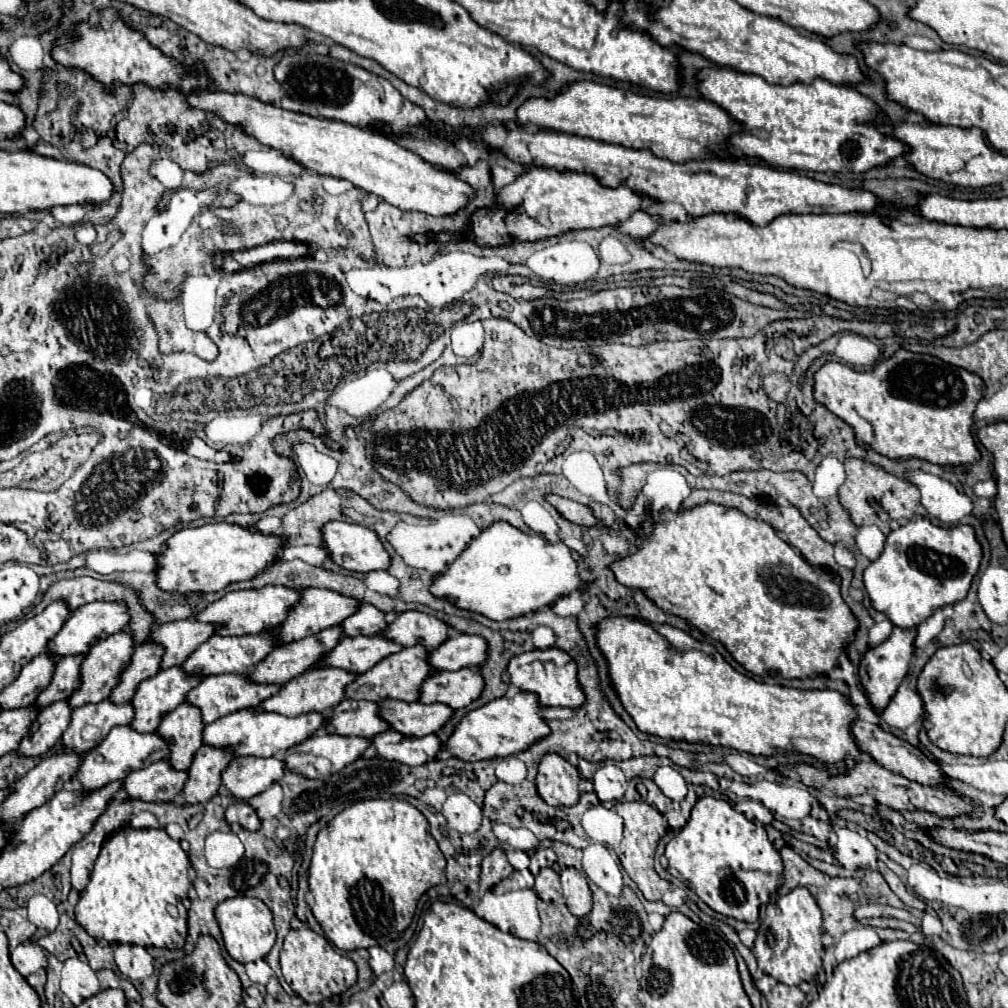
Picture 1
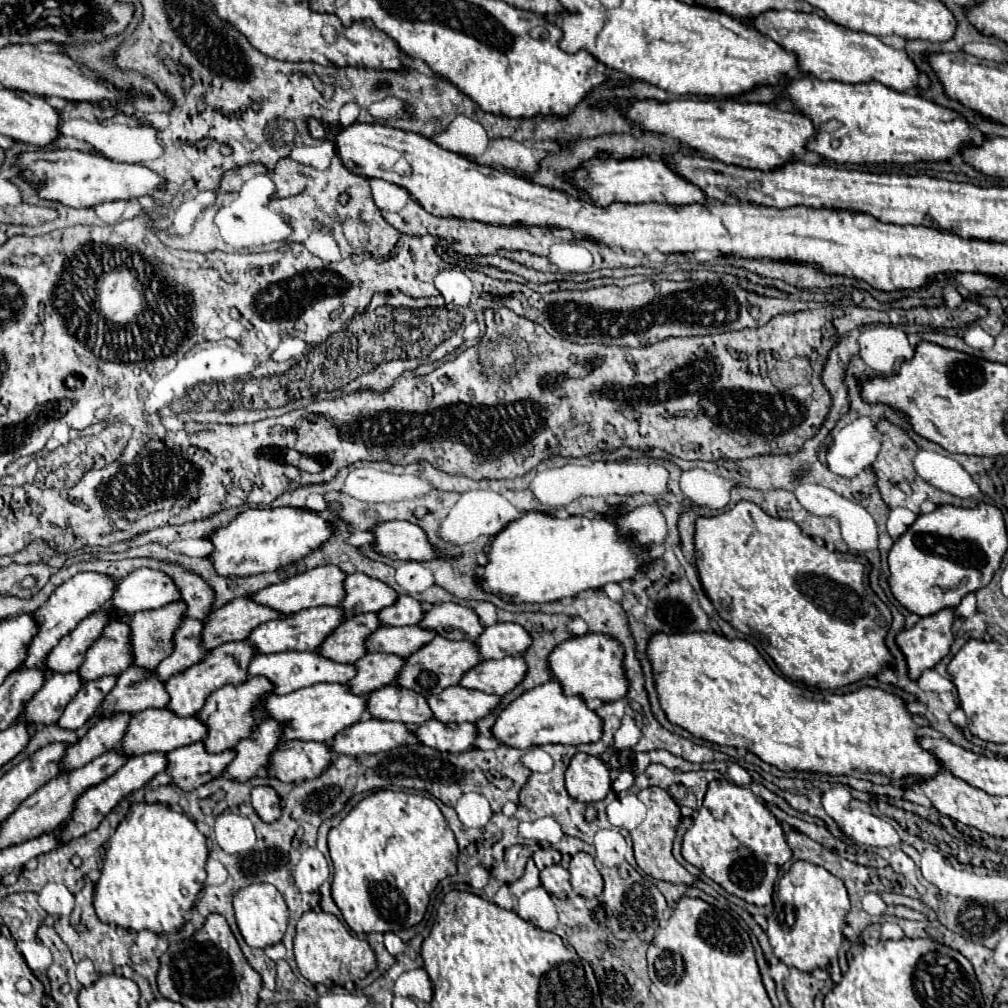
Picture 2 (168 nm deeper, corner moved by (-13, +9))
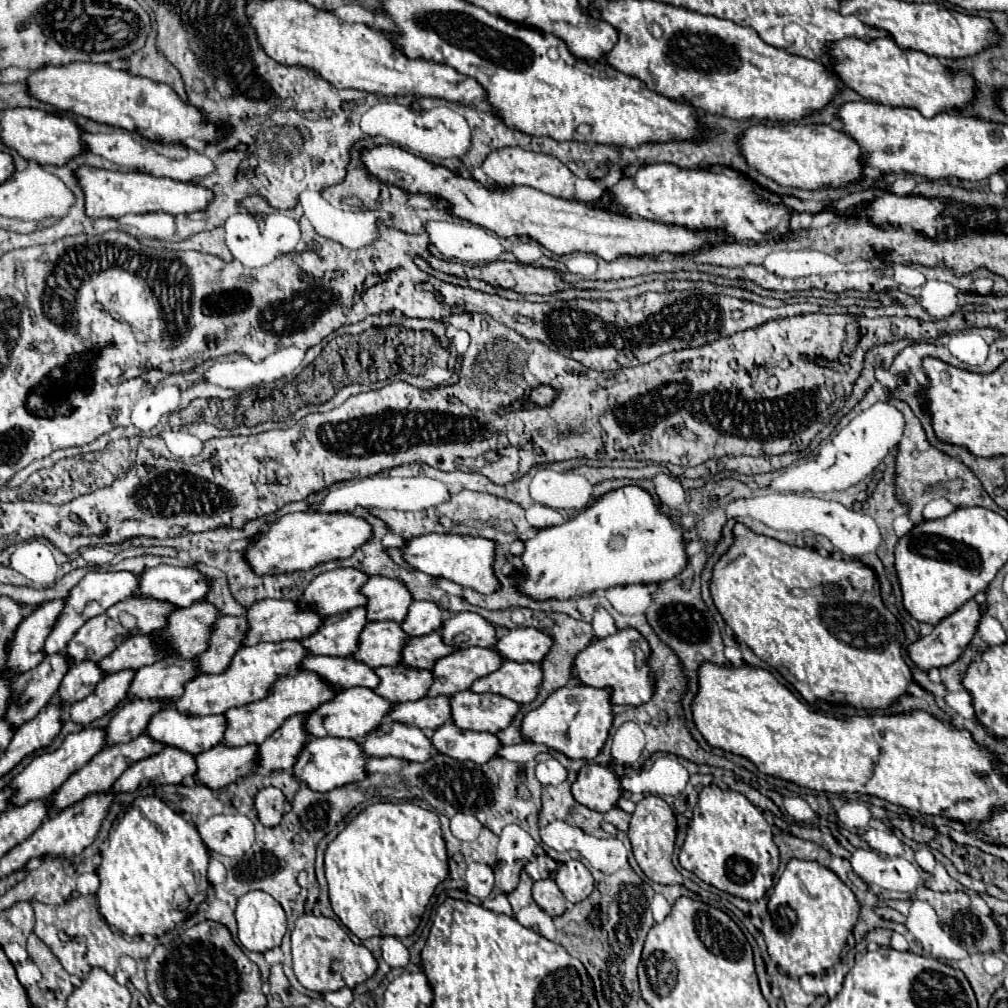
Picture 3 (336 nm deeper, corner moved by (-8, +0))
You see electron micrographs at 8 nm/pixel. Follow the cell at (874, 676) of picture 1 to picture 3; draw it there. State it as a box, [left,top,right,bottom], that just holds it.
[907,600,983,672]

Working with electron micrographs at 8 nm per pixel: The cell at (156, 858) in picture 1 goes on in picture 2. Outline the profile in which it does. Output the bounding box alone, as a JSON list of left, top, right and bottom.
[94,803,208,935]

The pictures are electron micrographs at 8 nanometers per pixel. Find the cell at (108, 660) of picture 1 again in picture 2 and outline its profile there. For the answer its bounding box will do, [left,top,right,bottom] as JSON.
[132,601,186,671]

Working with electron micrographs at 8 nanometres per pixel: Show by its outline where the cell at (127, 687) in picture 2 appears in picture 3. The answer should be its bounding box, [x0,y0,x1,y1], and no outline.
[129,658,195,704]

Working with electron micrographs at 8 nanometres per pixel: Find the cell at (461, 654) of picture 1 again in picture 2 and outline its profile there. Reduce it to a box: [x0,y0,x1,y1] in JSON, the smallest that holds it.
[476,623,532,659]

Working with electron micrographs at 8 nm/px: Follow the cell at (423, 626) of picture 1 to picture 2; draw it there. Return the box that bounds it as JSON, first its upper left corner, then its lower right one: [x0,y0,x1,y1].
[420,603,484,641]

